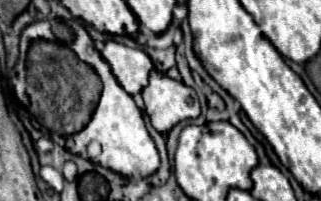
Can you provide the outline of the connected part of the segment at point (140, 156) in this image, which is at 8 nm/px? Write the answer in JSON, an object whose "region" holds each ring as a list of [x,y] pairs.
{"region":[[[73,23],[71,27],[77,37],[69,47],[79,55],[81,61],[89,63],[97,71],[97,75],[103,81],[103,91],[101,91],[97,109],[91,115],[91,121],[79,133],[73,133],[69,137],[69,141],[73,143],[69,147],[69,151],[75,155],[81,155],[93,163],[97,161],[99,165],[103,165],[119,175],[125,175],[125,177],[135,177],[135,179],[149,177],[151,173],[155,173],[155,169],[159,169],[159,153],[155,149],[153,139],[147,133],[141,109],[135,105],[133,97],[129,93],[125,93],[121,89],[121,85],[115,81],[109,65],[103,61],[103,57],[95,49],[93,39],[87,35],[85,27],[81,23]]]}

